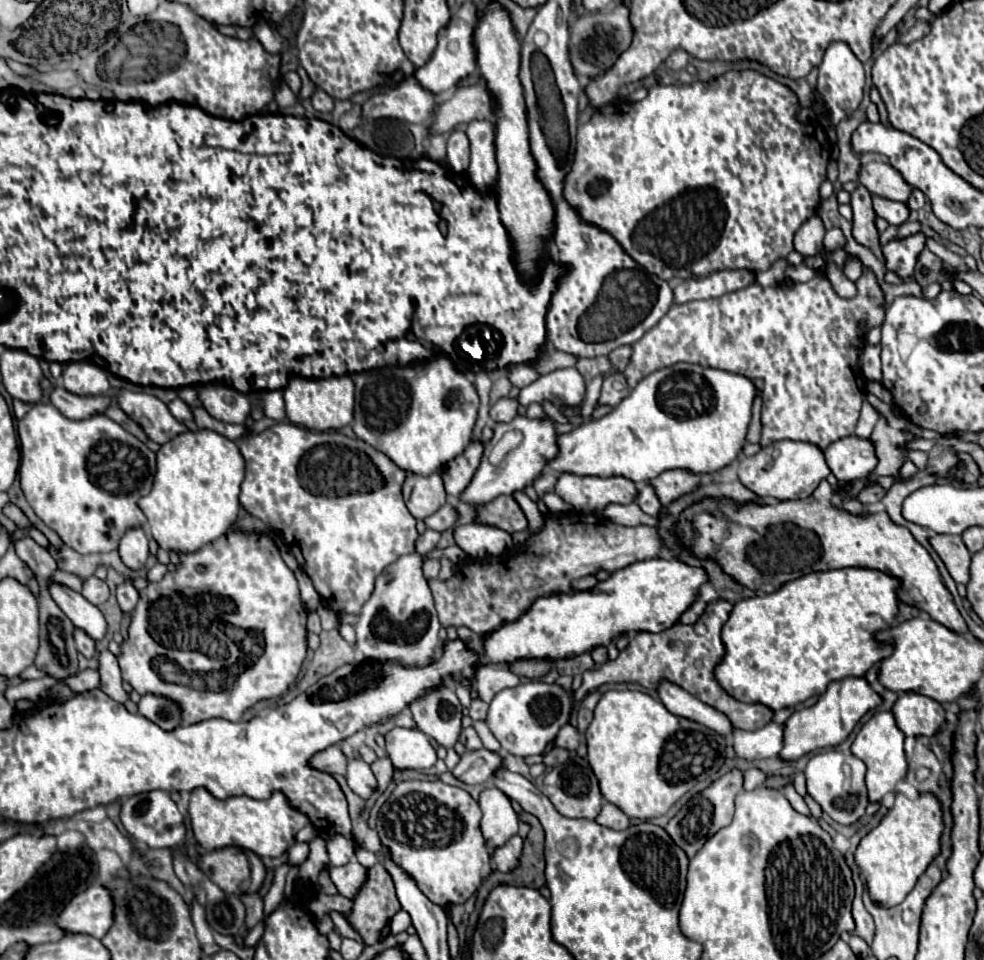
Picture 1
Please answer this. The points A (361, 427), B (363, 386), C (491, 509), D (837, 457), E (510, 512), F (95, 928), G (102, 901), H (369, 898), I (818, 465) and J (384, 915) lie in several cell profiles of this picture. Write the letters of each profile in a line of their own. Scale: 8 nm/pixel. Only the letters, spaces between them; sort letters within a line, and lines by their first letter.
A B
C E
D
F G
H J
I

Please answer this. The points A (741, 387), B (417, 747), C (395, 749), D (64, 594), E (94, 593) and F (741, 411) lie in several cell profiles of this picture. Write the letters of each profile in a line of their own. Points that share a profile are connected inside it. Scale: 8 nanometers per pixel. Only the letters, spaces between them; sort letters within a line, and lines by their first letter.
A F
B C
D
E

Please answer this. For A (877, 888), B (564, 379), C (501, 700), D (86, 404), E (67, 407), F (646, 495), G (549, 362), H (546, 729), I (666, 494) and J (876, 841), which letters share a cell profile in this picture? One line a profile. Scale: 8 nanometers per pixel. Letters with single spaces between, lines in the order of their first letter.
A J
B
C H
D E
F
G
I

